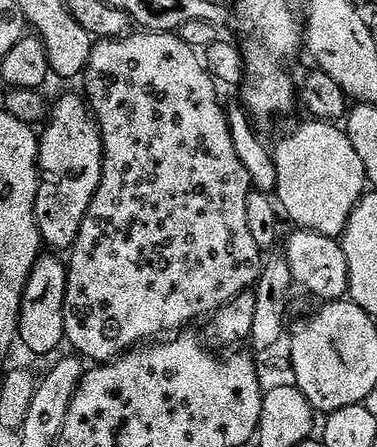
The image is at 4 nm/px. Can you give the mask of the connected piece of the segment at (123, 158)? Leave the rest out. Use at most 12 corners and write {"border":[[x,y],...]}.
{"border":[[179,34],[93,46],[64,337],[103,365],[259,281],[254,189]]}

